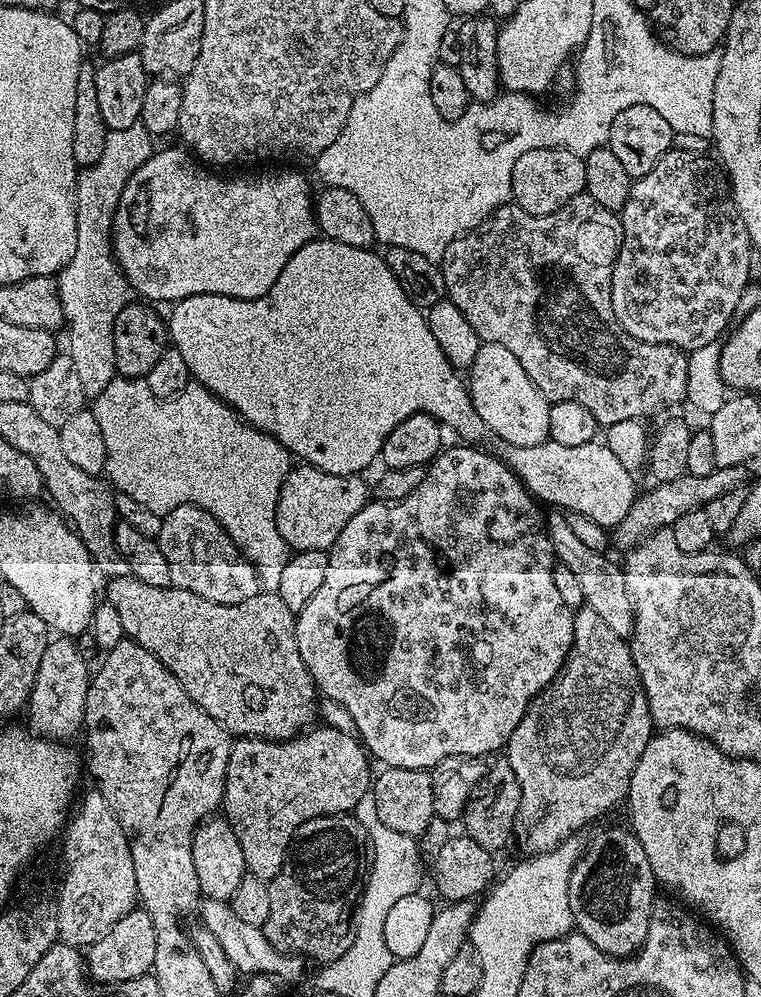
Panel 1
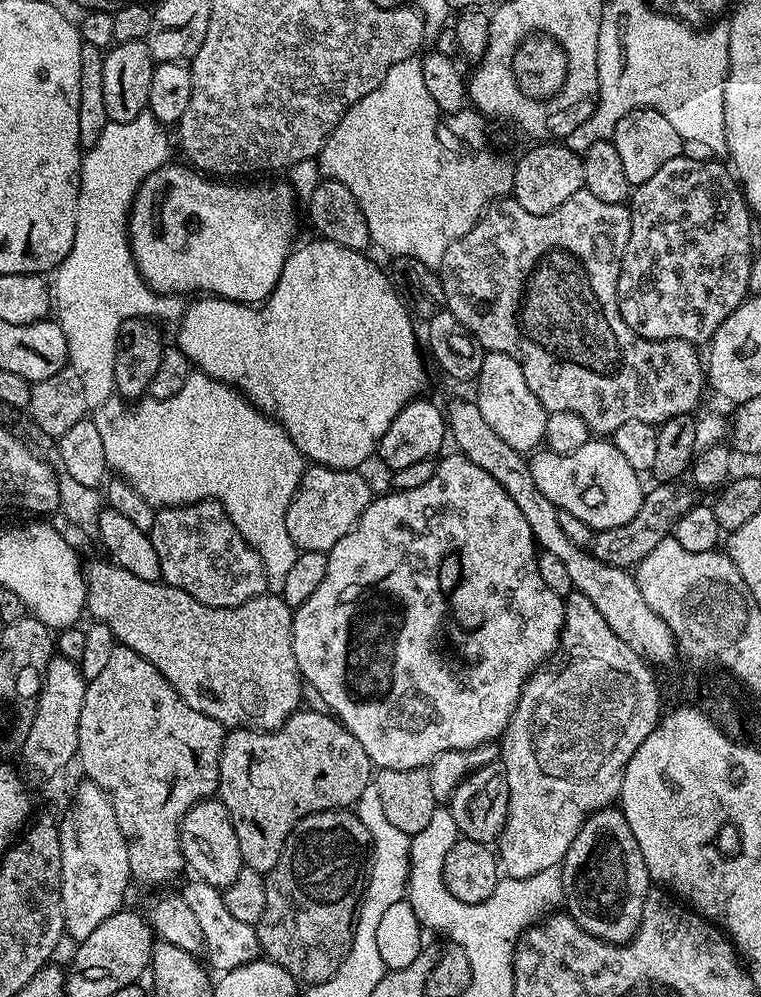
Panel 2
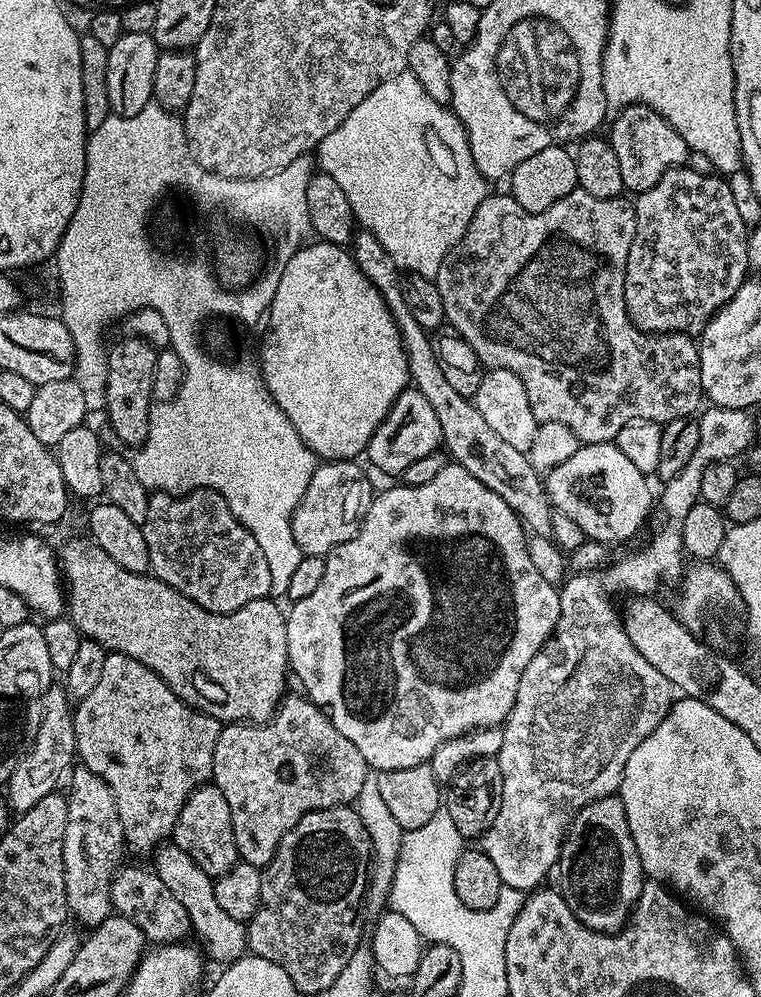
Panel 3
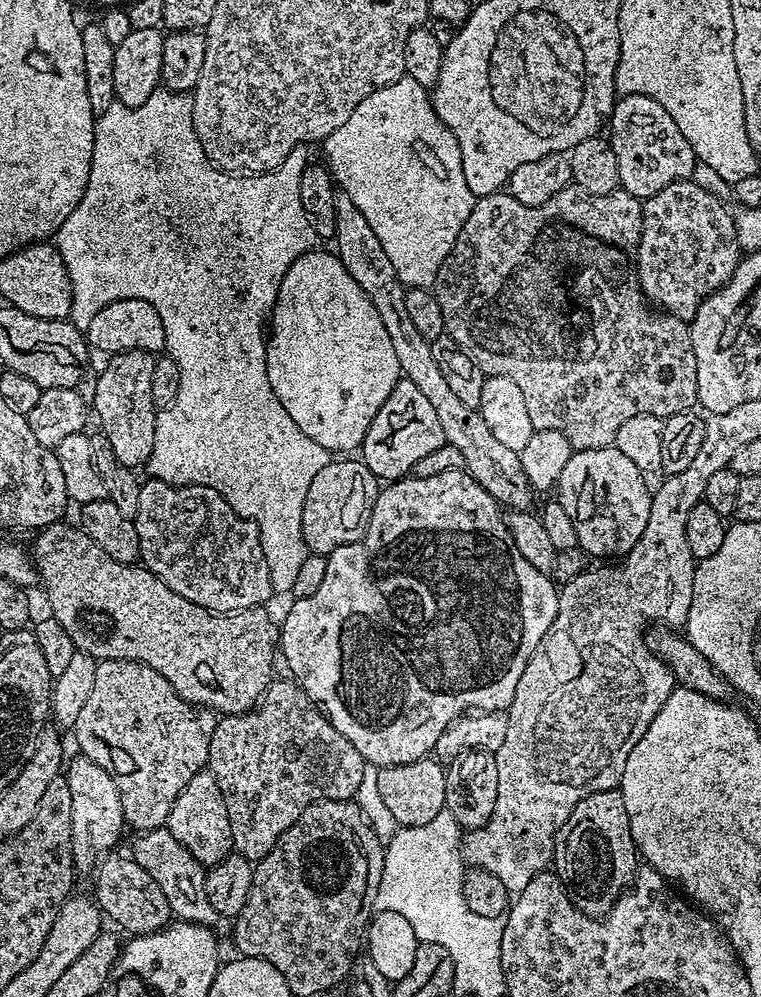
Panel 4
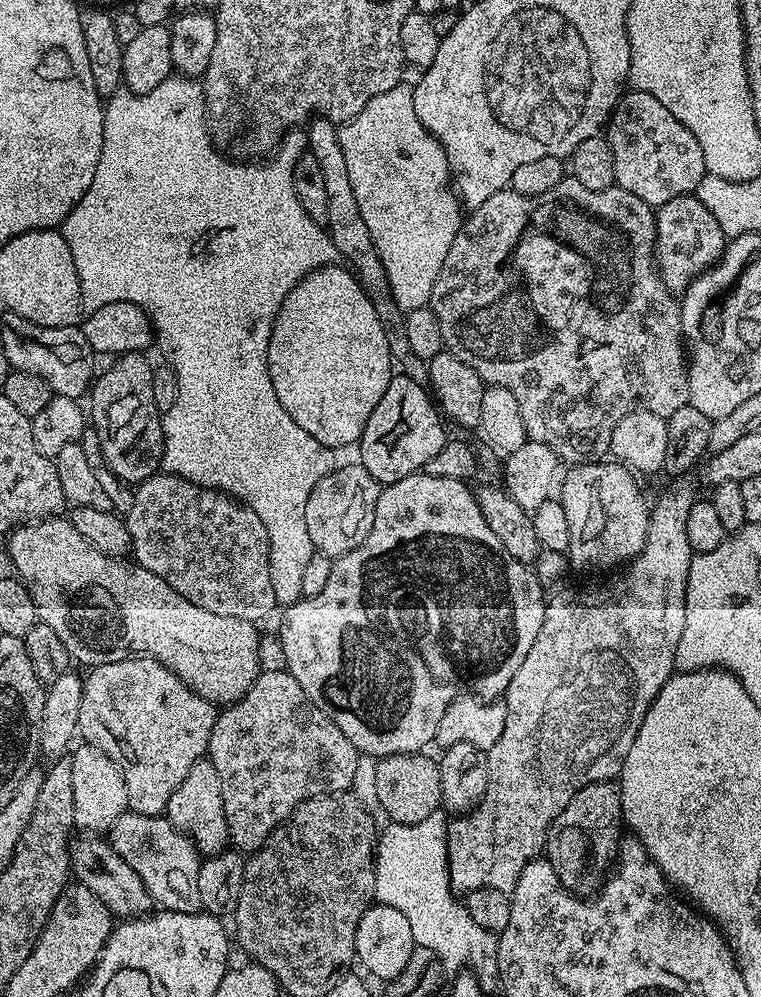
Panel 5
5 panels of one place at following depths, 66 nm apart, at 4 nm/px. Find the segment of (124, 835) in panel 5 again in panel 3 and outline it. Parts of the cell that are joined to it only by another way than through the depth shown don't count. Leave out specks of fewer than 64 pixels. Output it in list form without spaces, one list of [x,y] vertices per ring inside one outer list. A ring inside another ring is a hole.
[[[168,842],[157,847],[154,852],[155,856],[154,870],[158,874],[158,878],[162,878],[162,882],[166,882],[166,887],[174,893],[174,898],[178,898],[178,902],[182,902],[186,914],[190,914],[192,932],[201,940],[199,943],[202,945],[207,959],[209,961],[217,960],[220,966],[227,966],[245,955],[248,947],[245,925],[241,921],[230,918],[230,914],[226,914],[226,910],[222,910],[222,906],[218,906],[218,898],[214,898],[213,877],[207,876],[194,862],[194,858],[190,858],[190,854],[183,852],[174,843]]]

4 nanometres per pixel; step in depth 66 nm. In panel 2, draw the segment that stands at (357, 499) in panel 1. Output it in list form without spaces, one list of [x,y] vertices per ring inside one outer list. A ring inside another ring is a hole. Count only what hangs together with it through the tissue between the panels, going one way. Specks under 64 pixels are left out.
[[[308,466],[304,469],[304,476],[300,480],[300,491],[290,502],[286,510],[286,531],[294,542],[294,546],[300,552],[322,552],[327,554],[358,522],[358,518],[366,510],[366,506],[372,503],[374,491],[368,485],[368,480],[356,470],[347,468],[321,468],[319,466]]]

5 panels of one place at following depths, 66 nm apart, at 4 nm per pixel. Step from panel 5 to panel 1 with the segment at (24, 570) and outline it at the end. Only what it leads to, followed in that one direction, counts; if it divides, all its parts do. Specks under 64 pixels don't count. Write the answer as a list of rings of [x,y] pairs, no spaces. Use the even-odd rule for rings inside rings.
[[[130,574],[109,579],[107,584],[107,603],[113,604],[118,610],[118,618],[122,618],[122,630],[125,637],[136,640],[146,650],[150,650],[150,654],[158,657],[162,666],[166,666],[166,670],[170,670],[170,674],[174,674],[174,678],[178,678],[178,682],[182,682],[182,690],[186,690],[186,694],[190,694],[190,698],[194,698],[194,702],[198,702],[198,706],[202,706],[202,710],[206,710],[206,714],[210,714],[210,718],[217,720],[233,737],[253,736],[259,740],[291,740],[293,736],[299,736],[315,721],[312,719],[316,716],[318,689],[312,680],[310,670],[306,670],[306,662],[302,662],[302,654],[298,654],[296,616],[290,610],[290,606],[286,606],[286,602],[282,602],[282,598],[276,595],[275,591],[261,590],[254,598],[246,598],[246,602],[219,604],[210,602],[210,598],[198,598],[198,594],[190,594],[190,590],[146,586],[141,580],[134,579]]]

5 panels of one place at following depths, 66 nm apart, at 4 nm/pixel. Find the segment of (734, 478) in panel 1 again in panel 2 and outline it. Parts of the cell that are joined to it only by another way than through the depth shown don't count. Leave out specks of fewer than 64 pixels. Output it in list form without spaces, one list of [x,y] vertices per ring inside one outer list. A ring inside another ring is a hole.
[[[660,482],[655,485],[657,488],[649,487],[645,491],[638,514],[634,514],[634,518],[626,522],[626,526],[616,526],[593,535],[590,545],[592,556],[598,558],[598,562],[606,562],[610,566],[635,569],[636,565],[642,562],[642,558],[646,558],[646,554],[650,554],[650,550],[658,546],[658,542],[670,535],[675,529],[678,518],[682,518],[682,514],[686,514],[686,510],[692,508],[693,489],[683,488],[682,485],[680,482]]]

